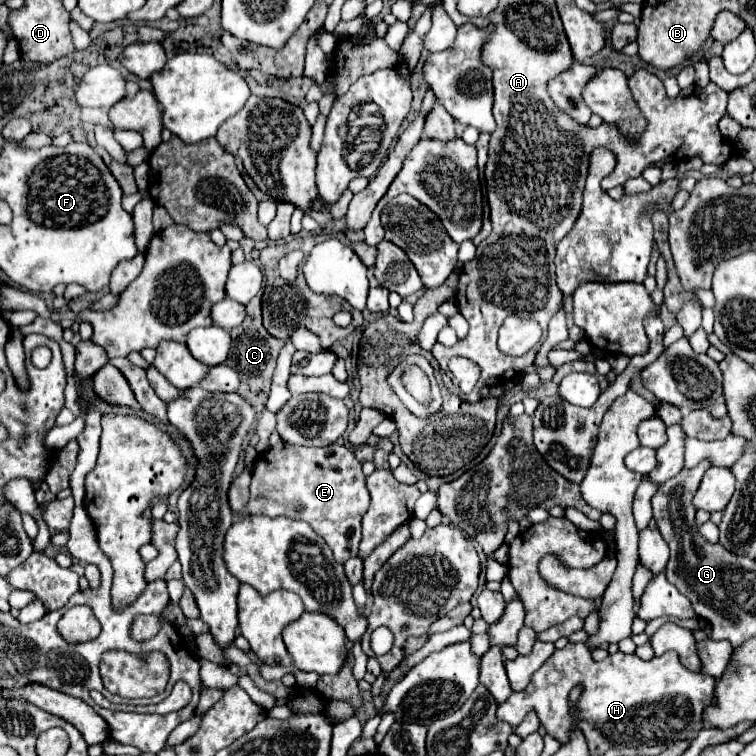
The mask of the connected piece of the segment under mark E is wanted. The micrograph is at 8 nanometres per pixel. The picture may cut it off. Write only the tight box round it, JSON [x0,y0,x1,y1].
[247,442,369,564]

